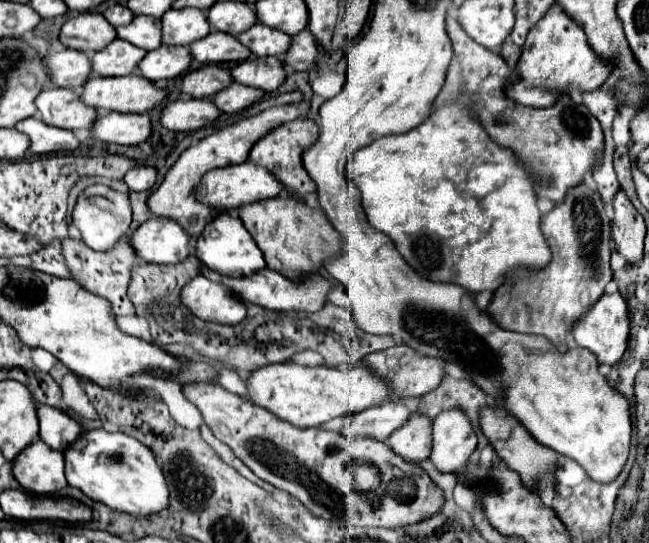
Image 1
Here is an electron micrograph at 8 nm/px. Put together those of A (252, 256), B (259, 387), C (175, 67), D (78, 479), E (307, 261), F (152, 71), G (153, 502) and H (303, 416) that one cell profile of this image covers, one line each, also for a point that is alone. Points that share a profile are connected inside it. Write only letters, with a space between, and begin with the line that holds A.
A
B H
C F
D G
E

